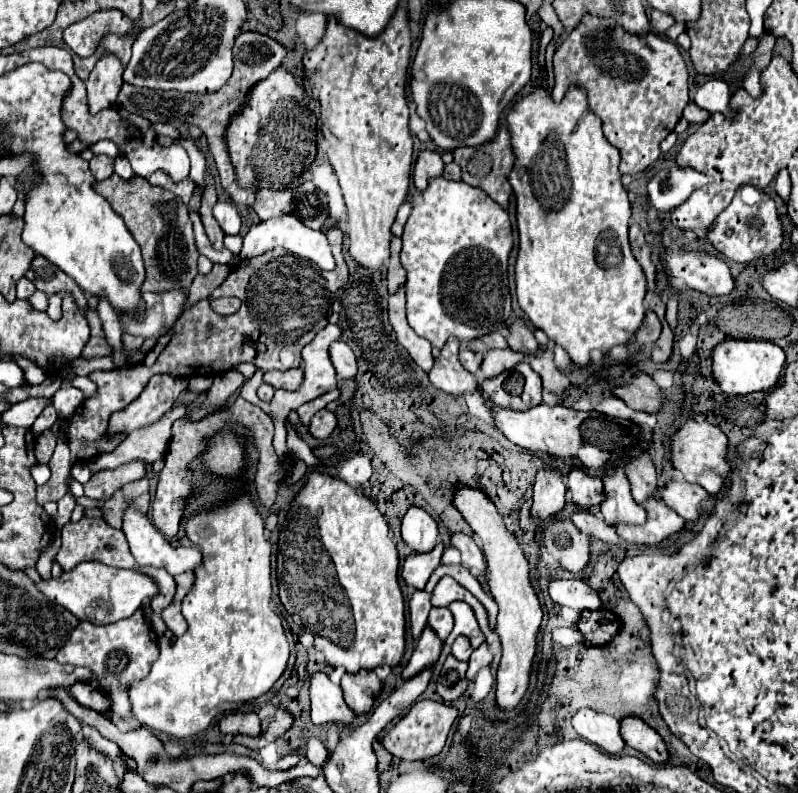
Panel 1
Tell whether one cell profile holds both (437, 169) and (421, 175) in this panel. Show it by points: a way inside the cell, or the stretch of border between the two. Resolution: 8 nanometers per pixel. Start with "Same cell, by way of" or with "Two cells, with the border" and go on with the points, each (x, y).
Same cell, by way of (427, 167)

